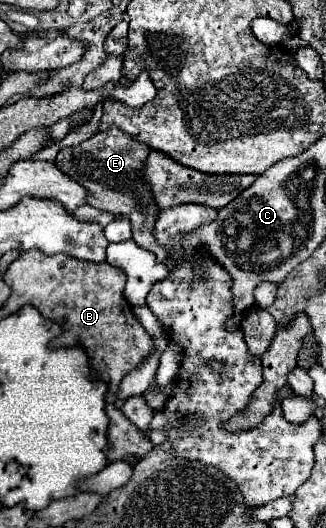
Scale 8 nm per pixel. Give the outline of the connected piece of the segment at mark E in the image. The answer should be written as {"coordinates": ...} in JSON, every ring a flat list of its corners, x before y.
{"coordinates":[[109,127,107,131,99,131,79,145,59,149,57,165,65,175,73,177,75,181,81,181,81,185,85,185,93,193,93,197,89,197,87,201,91,207,109,211,113,215,117,213,127,215,131,221,133,239,137,241,137,245,145,249,153,249,153,253,157,253,157,257,165,261,167,253,165,249,161,249,161,245,157,245,153,237,153,223,157,219,159,209,149,189,145,187,143,179,137,179,137,169,141,167,141,161,145,157,147,157,147,147,141,141,133,139,131,135,125,135,117,127]]}

